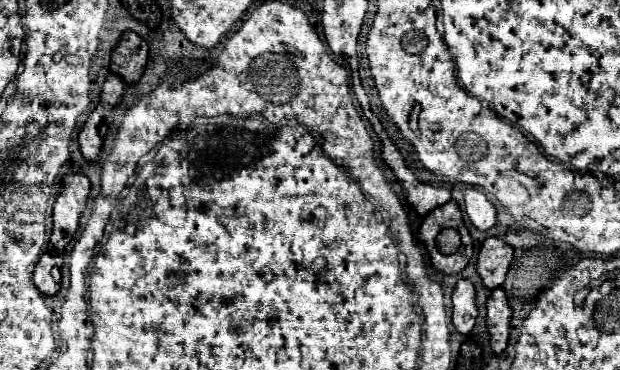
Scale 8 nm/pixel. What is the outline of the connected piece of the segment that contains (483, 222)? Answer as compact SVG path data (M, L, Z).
M466 189L464 191L464 203L466 203L466 215L472 221L472 225L480 231L488 231L496 223L496 209L486 199L486 195L478 189Z

